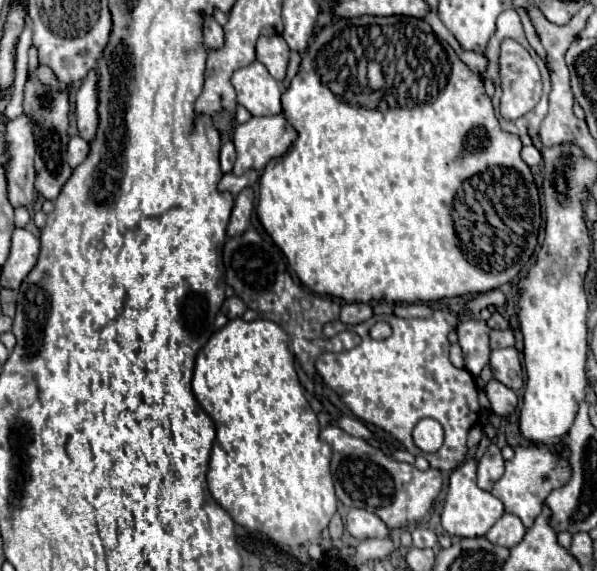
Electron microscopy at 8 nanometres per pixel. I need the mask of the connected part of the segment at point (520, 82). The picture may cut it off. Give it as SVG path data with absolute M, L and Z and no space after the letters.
M504 40L500 50L502 102L500 114L506 120L516 120L532 110L542 94L542 80L536 62L514 40Z

